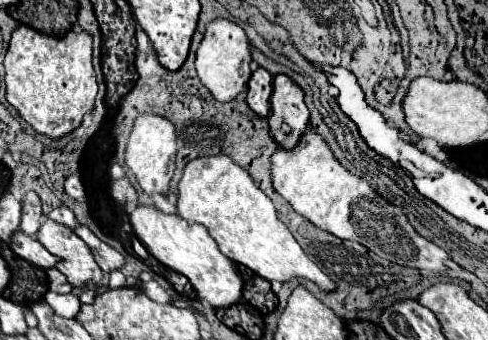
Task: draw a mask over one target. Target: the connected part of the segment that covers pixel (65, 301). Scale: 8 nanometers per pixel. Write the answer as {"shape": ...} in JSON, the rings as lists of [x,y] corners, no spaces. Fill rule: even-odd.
{"shape":[[[47,292],[45,294],[45,302],[63,318],[75,318],[81,302],[75,294],[57,294],[57,292]]]}

